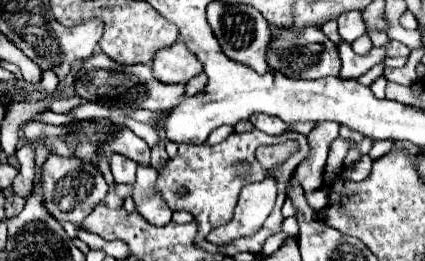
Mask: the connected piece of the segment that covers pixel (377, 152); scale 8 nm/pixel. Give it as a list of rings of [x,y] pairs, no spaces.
[[[373,140],[373,146],[371,146],[371,150],[369,150],[369,158],[375,160],[375,158],[391,152],[393,146],[395,146],[393,140]]]

